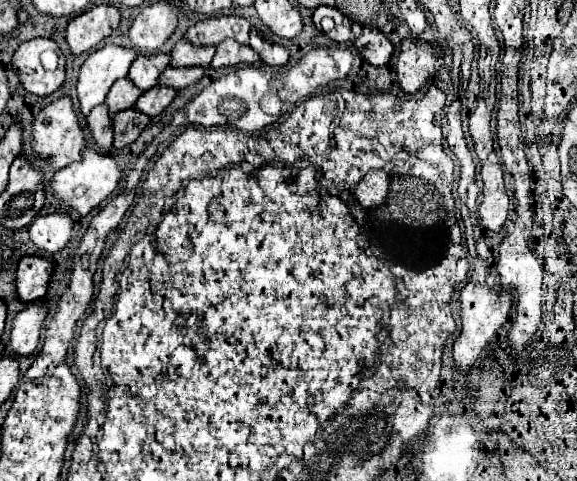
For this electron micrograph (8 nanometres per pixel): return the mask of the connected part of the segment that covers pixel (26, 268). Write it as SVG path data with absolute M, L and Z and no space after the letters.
M24 256L16 272L16 288L22 302L38 302L46 296L54 264L44 256Z

